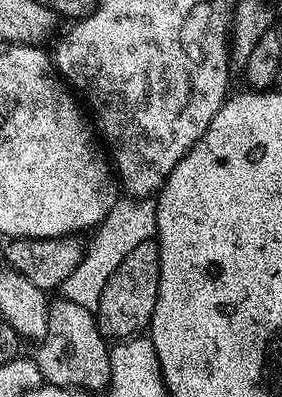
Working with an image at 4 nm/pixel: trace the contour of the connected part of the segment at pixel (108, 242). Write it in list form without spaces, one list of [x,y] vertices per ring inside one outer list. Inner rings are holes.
[[[118,199],[111,206],[107,218],[97,225],[89,240],[89,249],[84,249],[81,260],[65,281],[60,284],[59,292],[64,299],[88,308],[96,309],[99,298],[103,294],[103,286],[107,286],[107,278],[119,270],[119,262],[139,246],[139,242],[147,242],[157,235],[157,206],[149,200],[132,202],[130,199]]]

